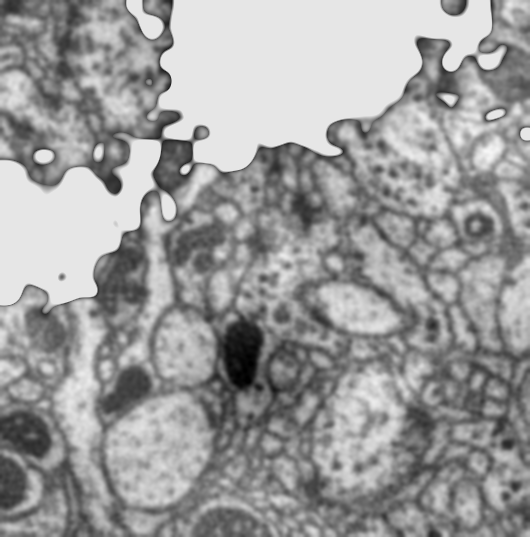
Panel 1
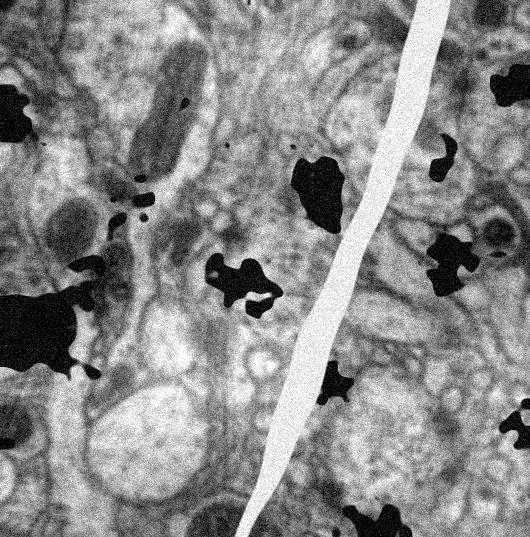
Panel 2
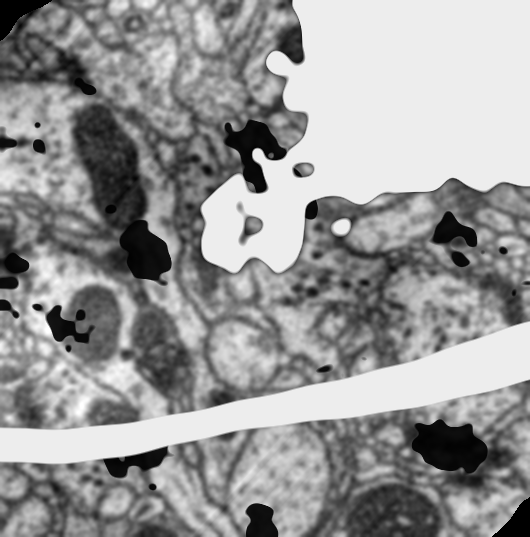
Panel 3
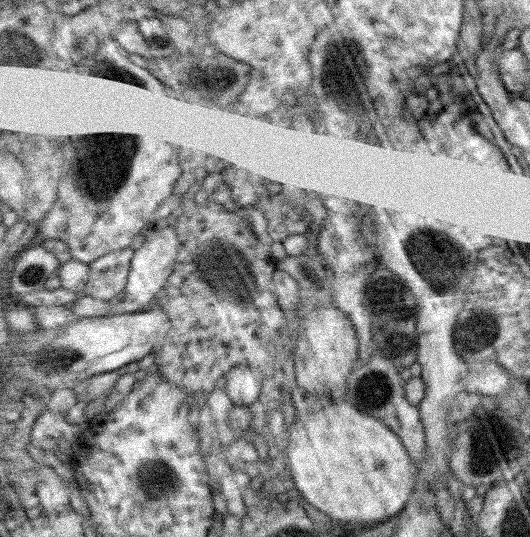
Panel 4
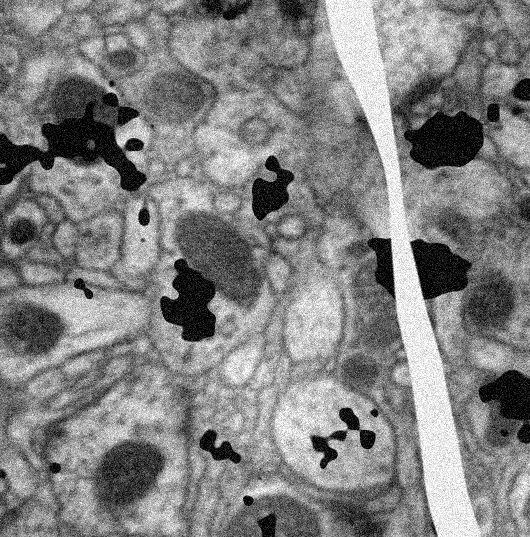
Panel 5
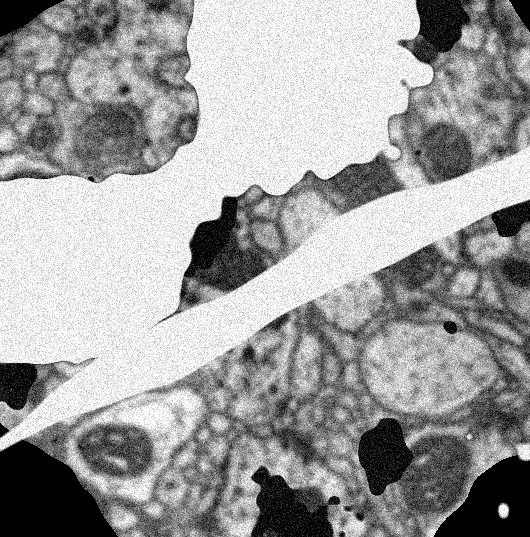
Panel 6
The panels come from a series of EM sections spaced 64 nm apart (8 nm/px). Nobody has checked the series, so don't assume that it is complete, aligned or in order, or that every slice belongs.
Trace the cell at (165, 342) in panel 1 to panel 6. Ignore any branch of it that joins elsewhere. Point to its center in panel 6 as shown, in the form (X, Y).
(348, 293)

